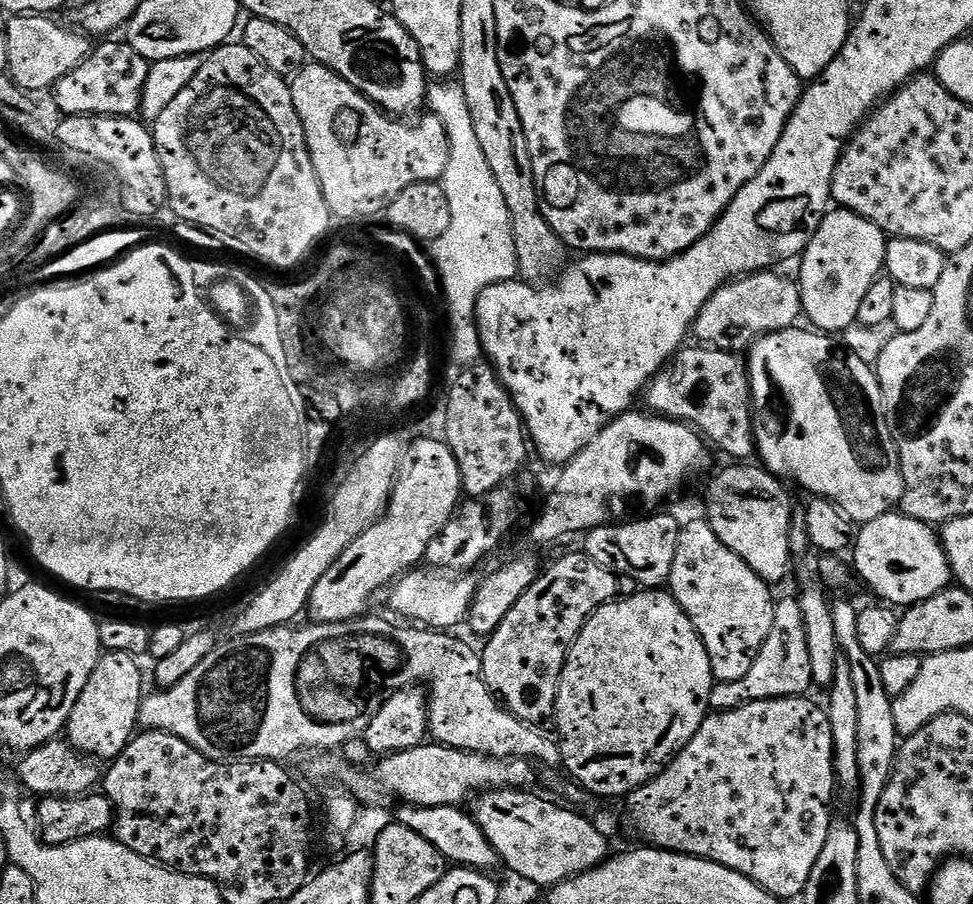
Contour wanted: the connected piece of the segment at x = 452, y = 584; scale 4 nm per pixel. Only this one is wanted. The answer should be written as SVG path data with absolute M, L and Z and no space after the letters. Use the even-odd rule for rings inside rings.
M417 566L404 573L391 585L392 608L400 617L432 630L452 630L455 624L465 623L472 599L476 593L477 577L472 574L457 574L443 568Z

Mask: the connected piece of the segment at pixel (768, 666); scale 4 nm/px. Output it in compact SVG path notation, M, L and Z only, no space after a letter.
M776 600L774 626L770 626L770 634L758 654L754 658L754 666L750 666L746 678L738 678L738 682L713 683L710 694L710 705L713 709L725 712L736 708L739 704L749 704L759 700L773 700L783 696L803 696L810 688L808 670L808 654L802 647L802 621L800 618L800 601Z

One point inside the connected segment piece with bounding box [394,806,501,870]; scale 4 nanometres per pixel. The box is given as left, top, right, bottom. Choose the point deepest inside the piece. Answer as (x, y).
(456, 835)

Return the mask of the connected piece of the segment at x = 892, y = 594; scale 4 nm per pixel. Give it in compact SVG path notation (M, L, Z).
M900 510L882 514L882 518L874 518L860 528L850 552L850 560L854 565L855 575L864 579L865 586L876 595L873 597L889 606L911 606L926 598L934 598L934 594L949 587L954 580L948 556L944 553L944 542L937 529L931 524L905 516Z

